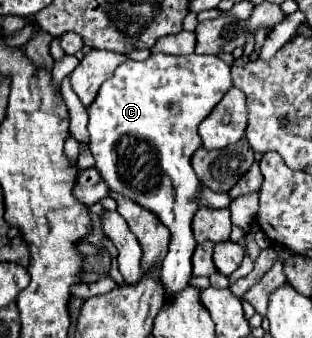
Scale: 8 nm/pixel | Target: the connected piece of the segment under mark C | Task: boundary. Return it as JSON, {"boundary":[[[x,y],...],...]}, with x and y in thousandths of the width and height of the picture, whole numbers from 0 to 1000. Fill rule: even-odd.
{"boundary":[[[481,160],[468,178],[404,178],[391,183],[365,225],[340,237],[308,284],[308,302],[282,320],[282,391],[295,402],[295,456],[308,467],[308,497],[321,503],[333,538],[365,568],[385,568],[423,586],[436,604],[487,621],[519,663],[545,680],[545,740],[519,769],[513,828],[526,846],[526,882],[551,888],[571,876],[609,817],[615,817],[615,740],[628,710],[615,704],[615,633],[635,621],[635,527],[615,503],[615,456],[647,432],[635,402],[635,367],[679,331],[679,320],[712,296],[712,284],[744,260],[737,195],[699,166],[538,166],[538,160]],[[571,302],[577,337],[551,337],[545,314]]]}

